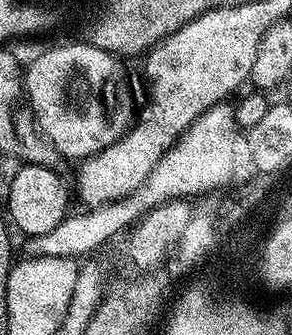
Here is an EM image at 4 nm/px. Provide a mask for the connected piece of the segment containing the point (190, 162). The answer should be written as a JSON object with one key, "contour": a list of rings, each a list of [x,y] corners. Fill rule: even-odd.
{"contour":[[[224,101],[210,107],[162,155],[142,187],[116,202],[84,210],[83,214],[70,214],[48,234],[26,236],[22,240],[22,254],[31,259],[39,256],[79,259],[167,201],[207,193],[228,182],[230,184],[237,173],[237,133],[239,126],[235,108],[230,102]]]}

